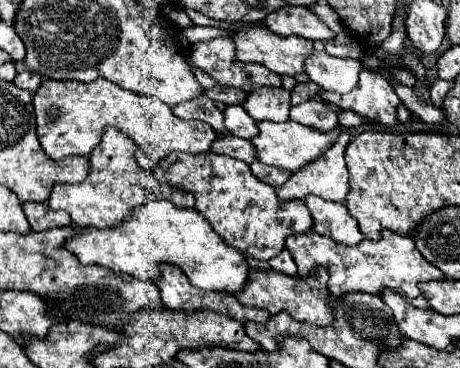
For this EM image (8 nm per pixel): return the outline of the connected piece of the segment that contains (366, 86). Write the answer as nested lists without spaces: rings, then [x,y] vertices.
[[[363,70],[359,74],[359,84],[355,90],[343,96],[323,90],[321,98],[339,104],[343,110],[359,114],[361,118],[367,118],[373,124],[381,124],[387,128],[399,126],[397,108],[403,102],[381,74],[371,74],[369,70]]]

